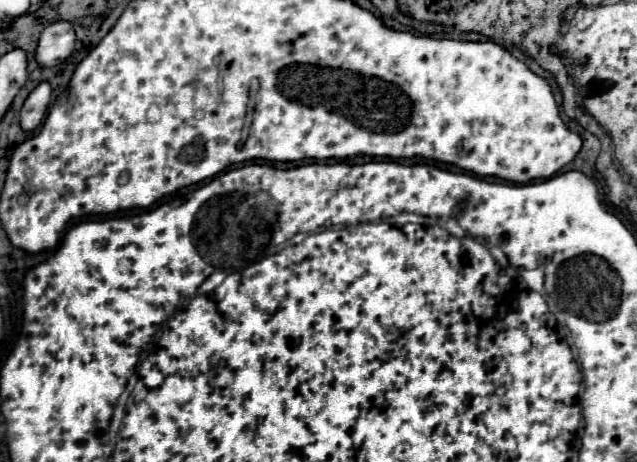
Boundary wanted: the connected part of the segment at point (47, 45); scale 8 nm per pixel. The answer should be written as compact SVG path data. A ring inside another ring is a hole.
M57 21L45 27L39 37L35 61L39 67L55 67L63 63L75 47L75 31L67 21Z

